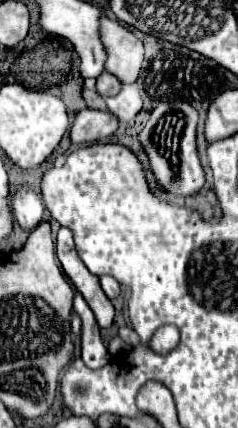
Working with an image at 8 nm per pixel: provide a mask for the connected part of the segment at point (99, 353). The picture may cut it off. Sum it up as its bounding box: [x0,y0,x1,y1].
[74,293,110,369]

